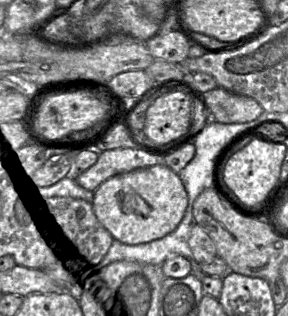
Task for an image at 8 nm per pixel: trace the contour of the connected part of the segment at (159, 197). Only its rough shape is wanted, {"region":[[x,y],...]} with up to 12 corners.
{"region":[[155,165],[109,178],[92,205],[114,240],[178,227],[188,194]]}

